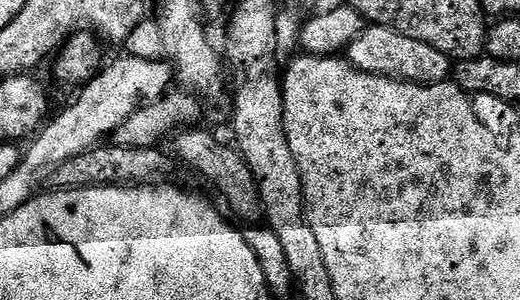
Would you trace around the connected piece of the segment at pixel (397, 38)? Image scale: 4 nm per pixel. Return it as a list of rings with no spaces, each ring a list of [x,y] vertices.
[[[366,26],[365,32],[347,48],[347,59],[359,71],[401,79],[405,83],[444,83],[451,75],[451,61],[439,53],[439,49],[431,49],[431,45],[423,45],[423,41],[403,37],[403,33],[386,27]]]

